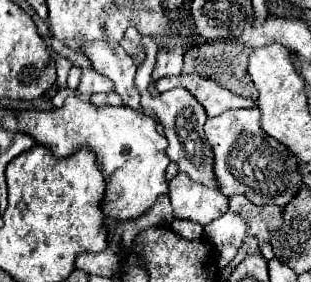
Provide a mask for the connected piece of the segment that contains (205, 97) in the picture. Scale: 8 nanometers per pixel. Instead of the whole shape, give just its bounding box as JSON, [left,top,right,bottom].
[153,75,257,117]

